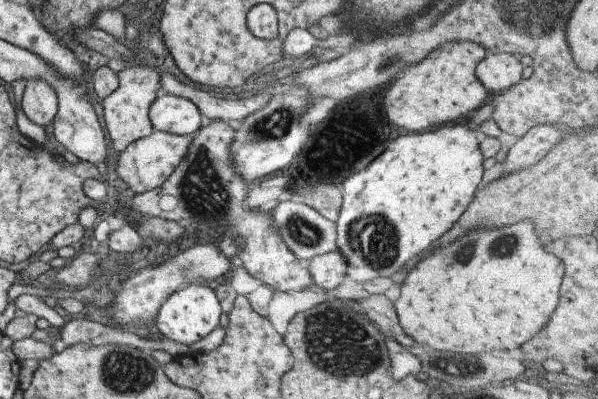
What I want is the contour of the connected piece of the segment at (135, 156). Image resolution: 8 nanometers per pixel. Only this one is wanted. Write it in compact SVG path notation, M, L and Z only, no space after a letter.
M158 130L138 141L131 143L118 158L116 173L128 190L136 194L152 191L160 187L168 179L168 176L176 169L176 166L184 159L192 139L188 136L169 134Z

